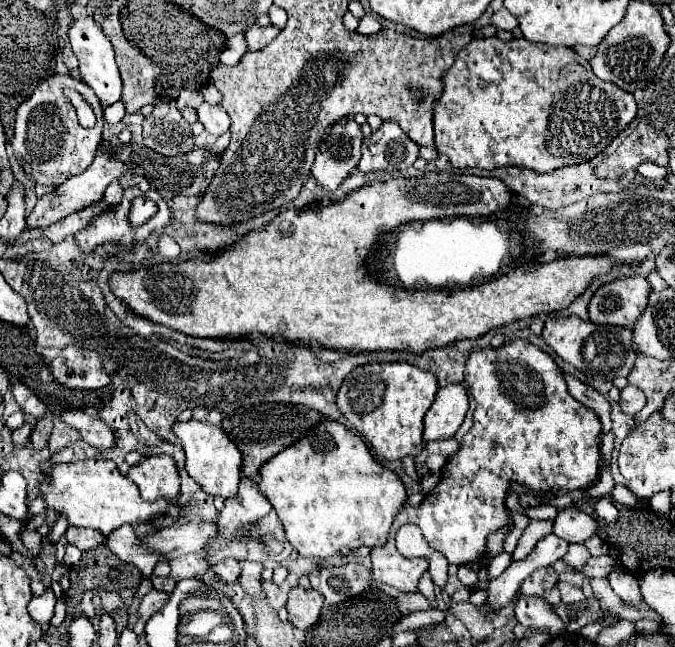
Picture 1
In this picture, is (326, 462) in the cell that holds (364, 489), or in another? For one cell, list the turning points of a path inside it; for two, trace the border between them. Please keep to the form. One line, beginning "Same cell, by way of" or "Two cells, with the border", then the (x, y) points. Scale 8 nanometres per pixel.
Same cell, by way of (347, 468)

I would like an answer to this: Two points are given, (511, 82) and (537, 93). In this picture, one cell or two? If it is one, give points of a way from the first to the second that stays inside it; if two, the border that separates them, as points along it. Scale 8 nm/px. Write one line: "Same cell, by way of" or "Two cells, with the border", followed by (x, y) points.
Same cell, by way of (512, 81)

